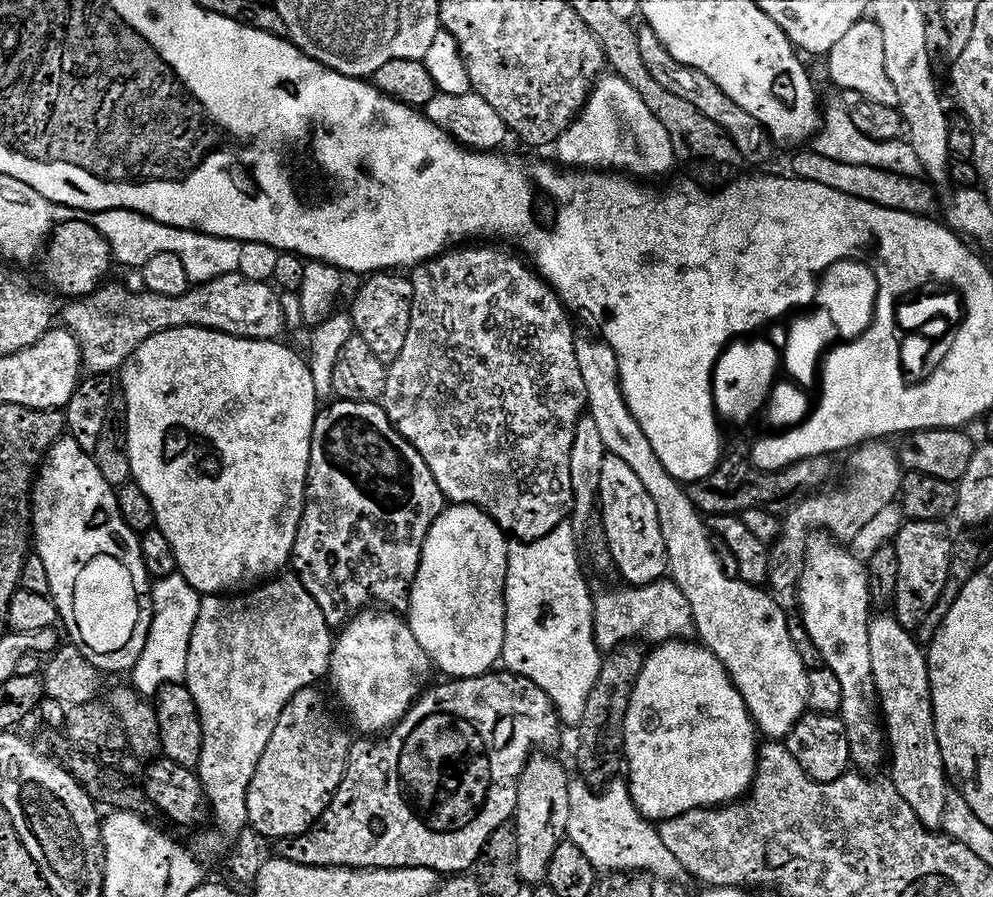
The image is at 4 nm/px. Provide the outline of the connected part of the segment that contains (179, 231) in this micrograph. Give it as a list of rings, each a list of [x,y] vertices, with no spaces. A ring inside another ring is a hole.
[[[125,208],[93,212],[90,223],[98,230],[98,234],[102,234],[102,238],[106,238],[113,261],[117,265],[125,264],[133,270],[144,268],[146,262],[154,258],[154,254],[178,254],[178,258],[182,258],[182,266],[186,266],[186,274],[190,274],[193,285],[198,285],[238,272],[238,266],[242,262],[242,243],[239,240],[207,236],[204,232],[193,232],[190,228],[171,228],[149,220],[147,216],[127,212]]]

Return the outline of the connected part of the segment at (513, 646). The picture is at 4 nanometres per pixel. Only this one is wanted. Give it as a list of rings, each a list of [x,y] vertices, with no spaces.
[[[571,522],[559,524],[550,534],[537,540],[523,541],[513,539],[508,546],[508,569],[506,570],[506,638],[502,664],[515,676],[534,682],[554,702],[560,716],[561,725],[579,726],[582,714],[586,714],[586,702],[594,682],[598,682],[602,650],[594,638],[594,592],[588,589],[588,580],[584,577],[585,565],[582,563],[582,548],[578,543],[577,525]]]

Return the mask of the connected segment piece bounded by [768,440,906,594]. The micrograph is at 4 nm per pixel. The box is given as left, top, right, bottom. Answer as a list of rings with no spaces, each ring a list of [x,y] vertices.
[[[874,440],[860,445],[847,457],[849,476],[845,488],[840,488],[837,492],[821,490],[811,496],[803,497],[787,509],[782,520],[780,538],[770,548],[772,557],[768,584],[773,593],[781,594],[780,592],[788,592],[791,588],[792,591],[799,589],[808,544],[813,534],[819,532],[831,534],[837,541],[851,542],[854,538],[858,538],[860,531],[881,510],[886,510],[886,506],[897,503],[906,473],[900,464],[899,451],[888,444],[891,443]]]

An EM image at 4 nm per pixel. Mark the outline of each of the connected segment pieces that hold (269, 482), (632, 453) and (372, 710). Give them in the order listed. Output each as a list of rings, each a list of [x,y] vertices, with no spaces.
[[[171,328],[142,341],[135,354],[124,363],[118,384],[122,389],[124,406],[128,410],[128,453],[132,478],[142,494],[150,498],[150,506],[154,506],[156,527],[162,534],[166,534],[166,538],[170,538],[170,546],[174,546],[179,575],[184,576],[196,592],[204,596],[218,596],[255,589],[269,578],[283,573],[289,567],[294,542],[298,538],[298,526],[304,517],[312,431],[318,415],[318,401],[309,361],[303,355],[300,357],[294,349],[287,348],[284,342],[243,340],[205,328]]]
[[[580,338],[576,341],[576,353],[578,370],[582,370],[582,382],[586,382],[588,399],[586,412],[594,418],[602,442],[608,448],[608,455],[622,458],[622,462],[626,462],[626,466],[630,466],[630,470],[634,470],[634,474],[642,478],[642,486],[646,486],[646,494],[654,498],[654,507],[658,510],[658,526],[662,526],[662,538],[666,538],[670,579],[673,584],[680,587],[682,594],[686,594],[686,602],[690,602],[694,632],[699,643],[710,649],[723,662],[724,669],[730,674],[734,686],[742,694],[757,729],[763,735],[765,732],[769,741],[783,741],[809,711],[808,695],[810,694],[808,681],[810,668],[806,661],[798,656],[798,650],[791,641],[788,633],[789,614],[784,613],[783,606],[776,601],[779,599],[769,594],[763,587],[748,584],[735,575],[727,576],[724,573],[724,568],[716,557],[717,545],[710,535],[705,517],[696,509],[694,502],[690,502],[687,487],[673,478],[670,470],[666,470],[666,466],[662,466],[662,458],[654,454],[654,446],[650,446],[650,438],[646,438],[642,426],[638,426],[638,418],[630,414],[630,406],[620,385],[618,358],[612,348],[599,338],[593,340]]]
[[[365,610],[353,616],[343,628],[339,629],[332,645],[332,667],[330,676],[340,700],[352,720],[364,734],[384,734],[393,728],[412,705],[420,699],[429,687],[428,675],[434,672],[431,658],[418,646],[414,630],[410,630],[407,619],[391,610]]]

